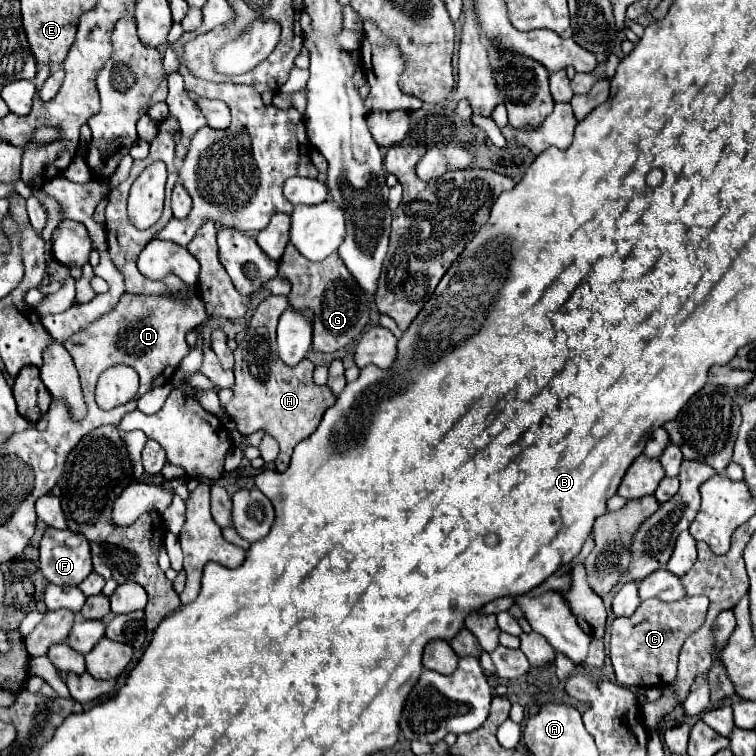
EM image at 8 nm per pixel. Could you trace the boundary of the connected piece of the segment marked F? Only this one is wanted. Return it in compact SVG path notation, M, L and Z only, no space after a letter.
M48 528L46 534L40 540L40 570L44 574L44 578L50 582L44 594L44 602L48 606L48 610L58 610L58 608L66 608L72 612L78 612L84 606L86 596L76 588L80 582L84 582L84 578L88 578L88 574L92 572L92 560L90 560L90 544L84 536L80 536L78 546L70 546L70 540L74 538L72 530L56 530L56 528Z

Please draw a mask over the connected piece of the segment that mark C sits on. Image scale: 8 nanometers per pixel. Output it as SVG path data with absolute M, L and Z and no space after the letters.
M686 596L678 602L644 600L632 616L616 618L610 638L610 660L616 672L616 680L626 688L664 686L672 682L676 678L682 644L704 624L706 612L708 598Z

